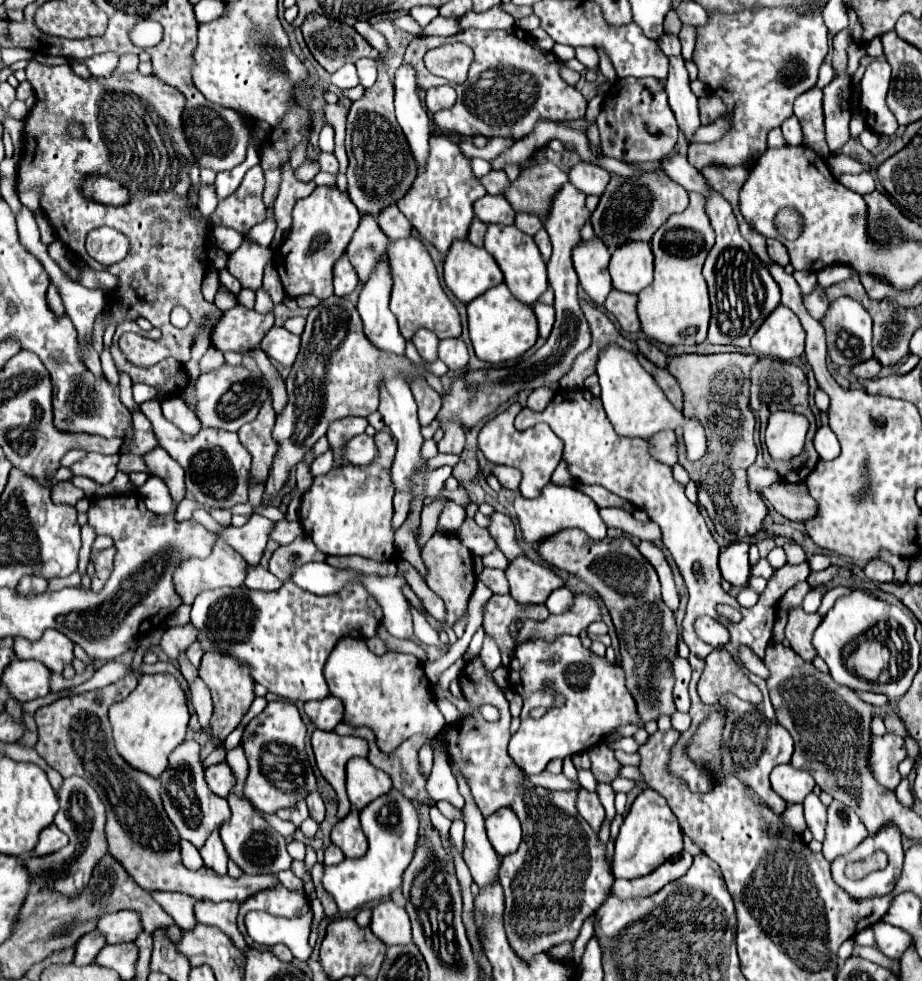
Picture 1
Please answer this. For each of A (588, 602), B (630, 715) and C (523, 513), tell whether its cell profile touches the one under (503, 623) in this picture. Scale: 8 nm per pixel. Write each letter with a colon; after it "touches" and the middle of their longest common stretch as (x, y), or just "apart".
A: touches (536, 619)
B: touches (512, 657)
C: apart

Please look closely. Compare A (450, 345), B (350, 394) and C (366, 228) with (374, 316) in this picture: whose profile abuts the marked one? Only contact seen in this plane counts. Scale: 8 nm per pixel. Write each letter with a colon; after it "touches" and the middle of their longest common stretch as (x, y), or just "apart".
A: apart
B: touches (369, 338)
C: touches (373, 267)

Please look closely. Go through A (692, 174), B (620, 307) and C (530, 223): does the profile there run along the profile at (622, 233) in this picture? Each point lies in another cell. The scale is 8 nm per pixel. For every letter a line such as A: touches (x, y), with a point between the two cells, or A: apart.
A: touches (673, 179)
B: apart
C: apart

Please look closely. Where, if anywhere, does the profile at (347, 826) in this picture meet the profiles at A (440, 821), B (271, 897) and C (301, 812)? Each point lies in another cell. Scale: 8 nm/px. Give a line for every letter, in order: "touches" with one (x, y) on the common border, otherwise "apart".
A: apart
B: apart
C: apart

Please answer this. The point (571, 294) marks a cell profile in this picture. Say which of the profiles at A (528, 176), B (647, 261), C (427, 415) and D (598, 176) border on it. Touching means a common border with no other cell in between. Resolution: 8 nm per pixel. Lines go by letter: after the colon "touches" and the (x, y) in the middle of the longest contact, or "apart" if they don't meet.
A: touches (554, 199)
B: apart
C: touches (440, 407)
D: touches (577, 188)

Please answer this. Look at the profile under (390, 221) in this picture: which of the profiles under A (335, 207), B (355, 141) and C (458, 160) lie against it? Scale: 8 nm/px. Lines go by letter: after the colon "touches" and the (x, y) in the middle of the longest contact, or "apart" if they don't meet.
A: apart
B: touches (384, 207)
C: touches (404, 215)

